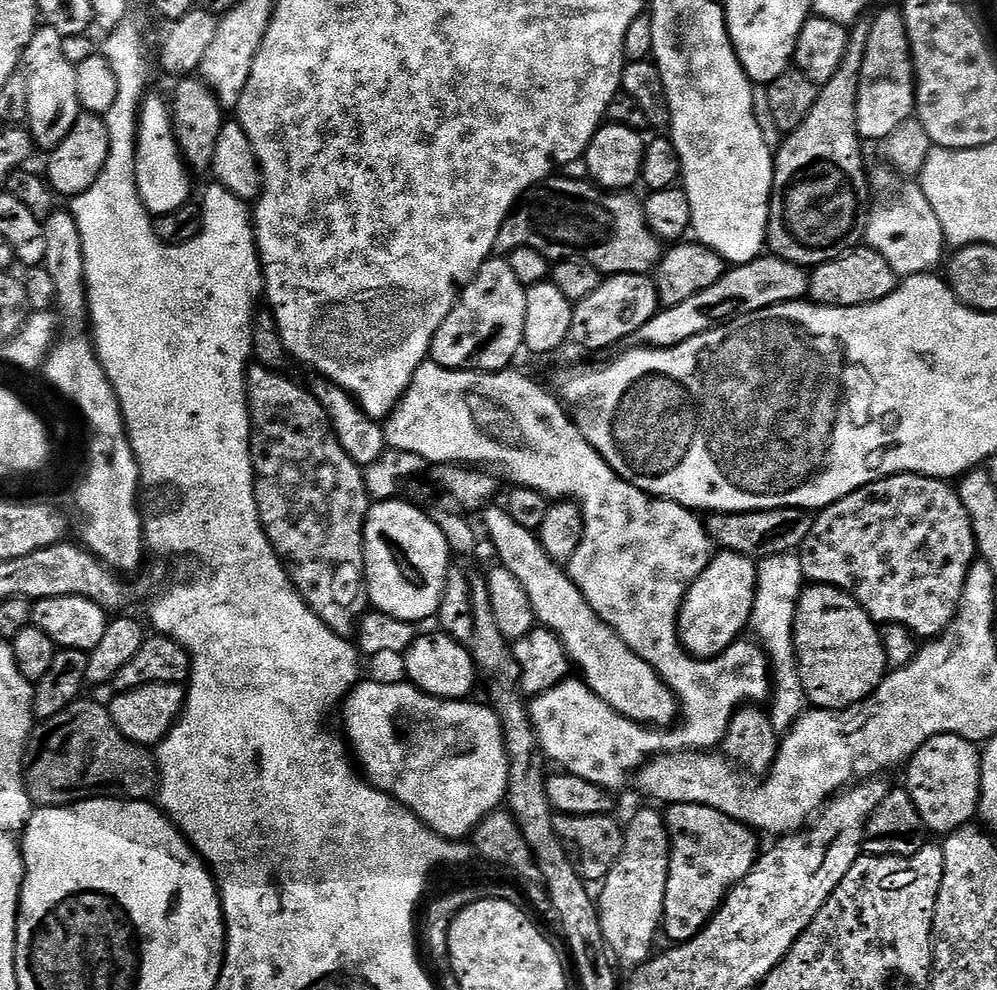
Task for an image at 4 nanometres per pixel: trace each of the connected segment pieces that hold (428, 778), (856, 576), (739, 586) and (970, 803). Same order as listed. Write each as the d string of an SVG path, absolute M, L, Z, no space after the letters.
M367 680L357 684L342 705L343 735L364 779L410 809L431 832L448 840L471 837L477 826L505 803L508 795L508 755L496 712L487 703L468 704L472 702L427 696L411 682L379 684Z
M902 472L895 476L888 476L884 480L875 480L872 484L867 484L865 488L860 488L857 492L850 493L846 498L834 502L830 507L819 509L818 515L812 521L810 534L804 545L799 548L798 555L805 581L812 584L829 584L832 588L841 588L843 592L853 596L864 607L866 614L871 620L876 621L877 625L901 624L917 638L941 636L952 624L952 620L959 610L967 575L970 574L972 564L978 560L976 535L972 529L970 514L966 514L966 506L962 506L960 501L959 491L949 481L937 480L934 476L920 476L917 472Z
M720 550L689 586L680 608L680 643L690 655L713 660L745 635L754 610L757 565L753 557Z
M931 736L908 761L906 789L912 796L914 806L921 812L924 827L929 833L957 832L965 824L973 823L980 806L980 754L981 749L973 741L961 736Z

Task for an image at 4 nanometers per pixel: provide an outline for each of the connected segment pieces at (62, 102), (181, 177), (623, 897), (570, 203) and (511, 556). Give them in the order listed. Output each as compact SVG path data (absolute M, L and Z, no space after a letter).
M47 26L37 27L31 42L25 48L22 71L26 78L26 86L30 86L30 114L26 125L27 131L37 149L51 150L56 148L62 142L62 138L66 138L66 134L70 134L70 130L74 130L74 122L78 122L78 118L82 115L80 99L78 98L76 65L70 62L70 58L66 58L64 37L58 34L58 30Z
M145 95L140 108L140 129L136 132L136 185L148 215L155 218L174 214L174 210L184 207L193 199L193 173L180 152L169 101L152 95Z
M644 808L632 816L629 824L623 825L624 841L622 854L618 854L618 862L610 870L608 877L602 881L604 888L598 892L597 908L599 910L599 924L602 926L603 938L608 945L609 953L627 970L634 970L651 959L654 949L652 942L659 935L664 916L666 898L666 878L670 878L670 838L668 825L663 811L655 812L652 808Z
M580 180L547 181L546 187L537 186L523 197L522 203L506 218L496 239L496 252L507 254L516 248L538 250L550 262L557 260L581 260L590 262L598 271L614 276L627 272L648 274L660 263L662 242L650 230L646 222L643 203L635 200L627 191L609 192L595 183L583 184Z
M489 507L483 516L484 528L500 559L497 561L510 570L518 582L522 582L522 590L526 590L526 598L530 598L537 621L562 642L569 661L580 667L579 675L589 690L598 694L610 710L630 718L636 724L671 729L680 716L680 702L670 686L666 686L662 677L645 660L638 658L638 654L626 646L624 638L594 612L567 571L548 557L540 545L539 535L526 530L526 526L518 526L518 522L510 518L507 507L496 507Z

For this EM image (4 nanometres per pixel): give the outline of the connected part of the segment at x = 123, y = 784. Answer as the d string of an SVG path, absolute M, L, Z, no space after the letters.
M81 698L65 712L35 725L28 742L24 781L33 805L46 808L82 800L143 800L157 791L155 755L118 730L107 707Z

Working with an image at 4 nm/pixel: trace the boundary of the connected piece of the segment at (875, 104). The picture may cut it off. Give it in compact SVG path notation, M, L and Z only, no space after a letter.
M899 7L884 8L870 20L870 42L866 42L866 58L862 58L862 82L858 86L856 125L861 141L884 140L902 122L913 119L916 111L916 71L906 34L906 22Z

